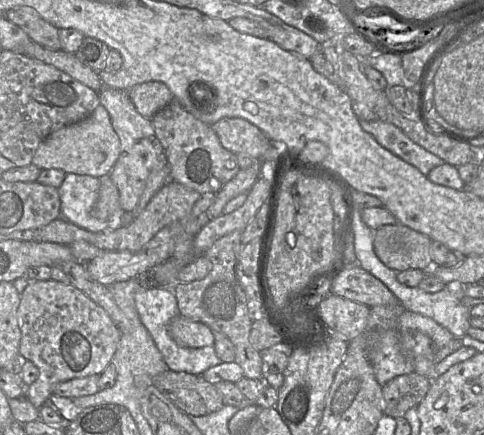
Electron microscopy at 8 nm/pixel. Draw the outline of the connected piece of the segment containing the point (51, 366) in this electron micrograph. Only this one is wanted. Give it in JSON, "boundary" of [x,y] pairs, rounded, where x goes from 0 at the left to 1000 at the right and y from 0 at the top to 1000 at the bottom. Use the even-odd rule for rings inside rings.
{"boundary":[[[62,644],[41,676],[41,697],[37,706],[37,745],[43,759],[43,784],[39,809],[43,818],[64,830],[79,848],[79,869],[56,890],[54,915],[70,931],[72,938],[83,940],[95,920],[110,906],[110,890],[124,878],[132,878],[153,869],[167,869],[188,862],[207,862],[219,841],[231,830],[238,814],[240,800],[250,777],[250,766],[242,747],[231,738],[223,720],[200,697],[188,690],[178,676],[167,667],[157,662],[147,651],[128,651],[112,644]]]}

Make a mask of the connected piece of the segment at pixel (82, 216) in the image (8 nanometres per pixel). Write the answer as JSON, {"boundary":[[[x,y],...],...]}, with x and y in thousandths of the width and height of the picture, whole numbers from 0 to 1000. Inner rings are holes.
{"boundary":[[[136,398],[120,432],[126,494],[132,503],[186,533],[211,533],[225,522],[242,522],[188,497],[205,434],[207,411],[200,407]]]}

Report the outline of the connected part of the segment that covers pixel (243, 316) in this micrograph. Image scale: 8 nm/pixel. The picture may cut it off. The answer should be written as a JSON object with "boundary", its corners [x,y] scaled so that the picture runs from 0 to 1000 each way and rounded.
{"boundary":[[[488,529],[444,554],[442,561],[421,582],[421,589],[426,589],[438,605],[434,625],[413,644],[366,651],[362,660],[362,683],[372,724],[401,738],[419,740],[440,761],[459,763],[473,777],[486,800],[486,832],[498,841],[506,867],[519,871],[541,871],[539,814],[517,786],[517,761],[523,733],[514,724],[508,678],[490,637],[494,582],[504,566],[500,559],[500,540],[502,529]]]}

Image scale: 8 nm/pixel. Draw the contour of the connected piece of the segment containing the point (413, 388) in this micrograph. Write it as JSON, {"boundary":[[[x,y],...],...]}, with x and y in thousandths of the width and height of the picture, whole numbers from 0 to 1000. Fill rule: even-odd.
{"boundary":[[[851,855],[820,864],[789,887],[791,952],[812,961],[835,959],[839,945],[874,920],[890,876],[880,864]]]}

